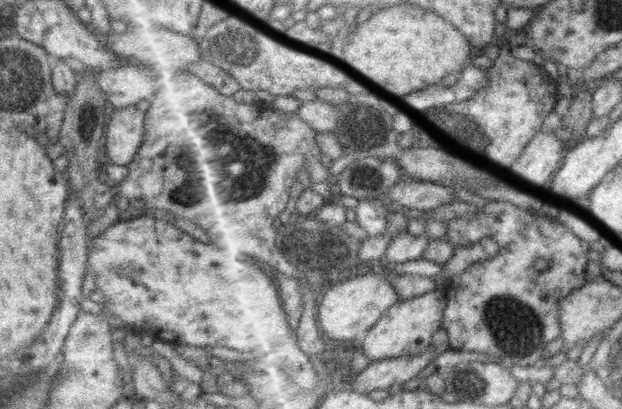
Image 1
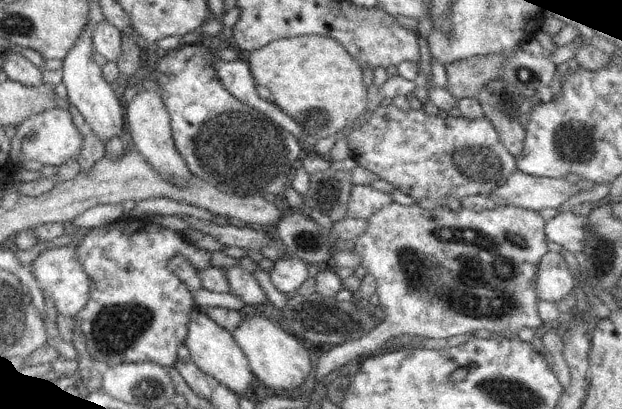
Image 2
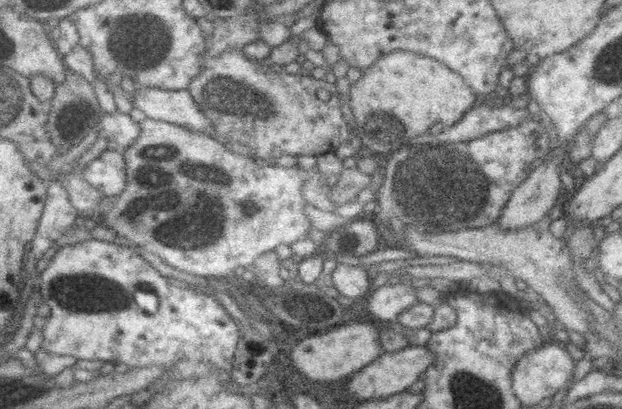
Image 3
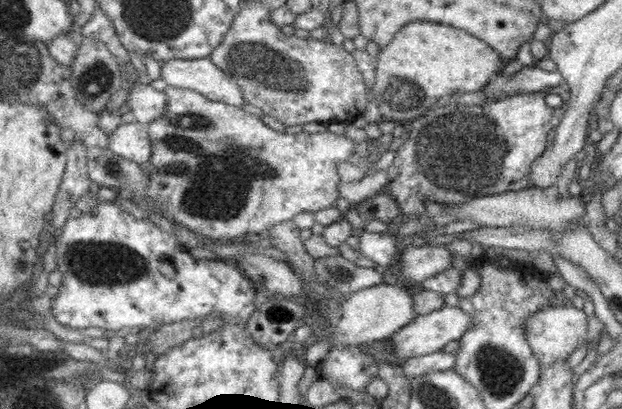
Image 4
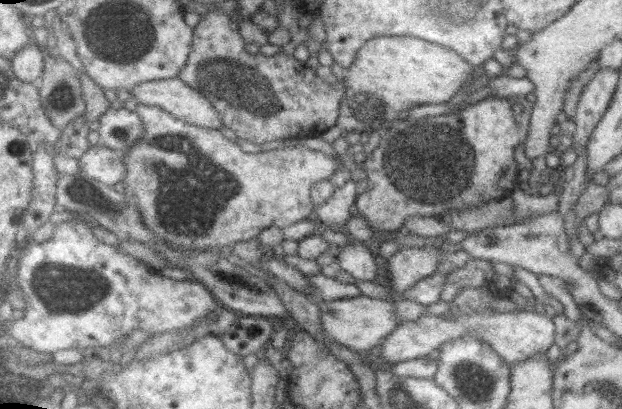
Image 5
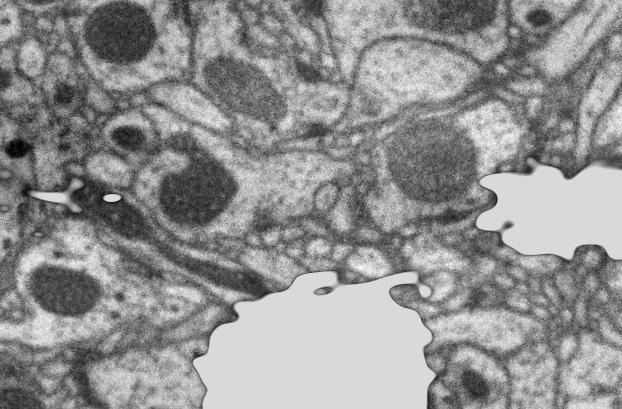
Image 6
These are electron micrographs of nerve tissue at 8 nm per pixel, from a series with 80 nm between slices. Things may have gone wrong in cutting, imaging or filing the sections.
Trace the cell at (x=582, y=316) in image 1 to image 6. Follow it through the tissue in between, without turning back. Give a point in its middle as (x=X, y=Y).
(x=501, y=331)

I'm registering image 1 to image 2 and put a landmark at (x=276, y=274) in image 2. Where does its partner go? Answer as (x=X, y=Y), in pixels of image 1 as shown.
(x=391, y=220)

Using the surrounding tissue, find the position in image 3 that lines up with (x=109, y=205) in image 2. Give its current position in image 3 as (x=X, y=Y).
(x=534, y=292)

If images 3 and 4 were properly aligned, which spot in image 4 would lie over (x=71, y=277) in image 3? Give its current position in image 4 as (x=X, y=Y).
(x=90, y=247)

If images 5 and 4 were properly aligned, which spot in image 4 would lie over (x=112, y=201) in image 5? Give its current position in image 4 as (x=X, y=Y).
(x=146, y=180)

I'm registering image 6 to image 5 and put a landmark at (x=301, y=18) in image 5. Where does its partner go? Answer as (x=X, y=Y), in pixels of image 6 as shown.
(x=301, y=18)

